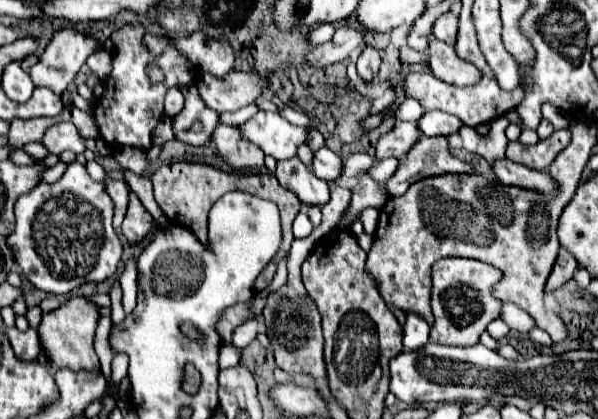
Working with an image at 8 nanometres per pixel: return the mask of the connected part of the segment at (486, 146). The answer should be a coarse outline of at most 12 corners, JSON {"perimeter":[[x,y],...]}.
{"perimeter":[[498,117],[486,135],[462,127],[462,143],[488,163],[506,159],[508,119]]}

